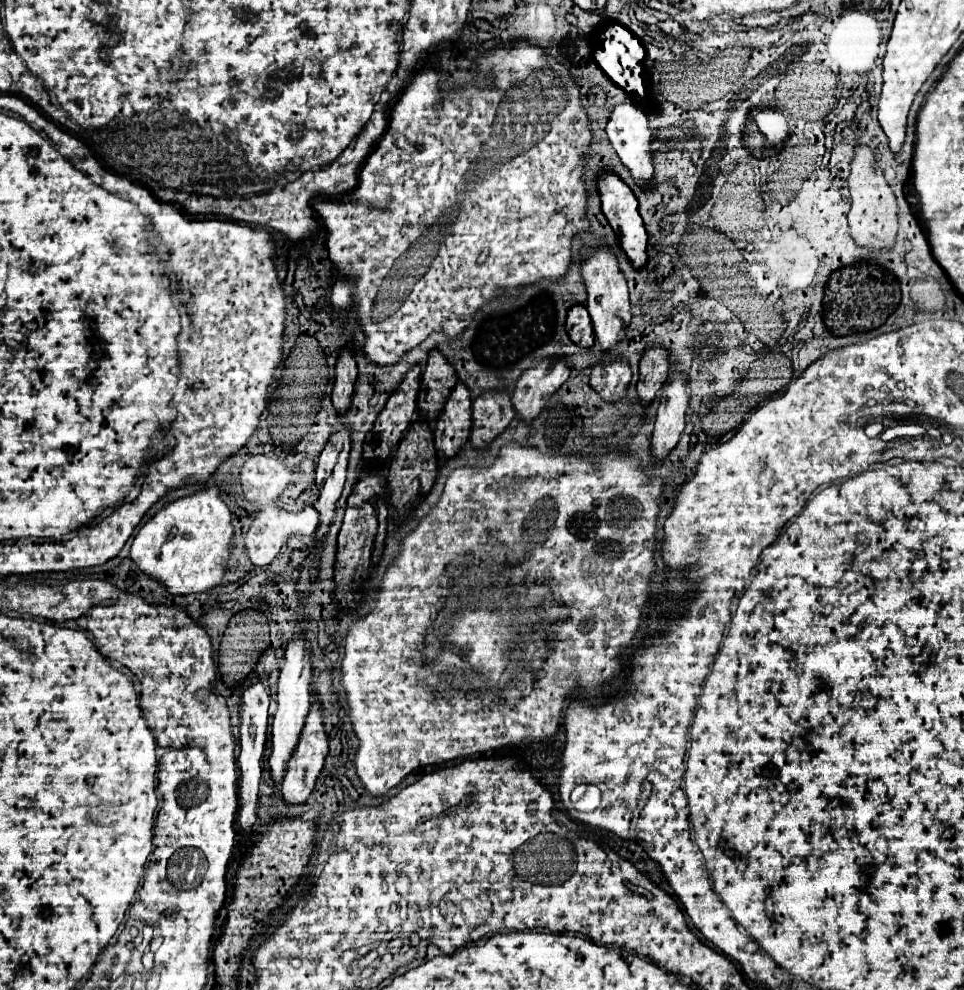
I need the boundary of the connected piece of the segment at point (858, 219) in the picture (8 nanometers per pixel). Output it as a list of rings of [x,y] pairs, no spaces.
[[[867,144],[855,146],[855,154],[851,160],[851,174],[847,178],[849,194],[851,194],[851,210],[849,210],[849,226],[851,236],[861,246],[873,248],[891,248],[897,236],[897,202],[891,186],[883,176],[879,162],[875,160],[873,150]]]

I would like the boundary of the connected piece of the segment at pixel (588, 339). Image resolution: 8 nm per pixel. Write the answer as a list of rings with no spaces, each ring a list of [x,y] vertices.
[[[575,304],[567,312],[567,332],[569,332],[571,340],[575,344],[579,344],[581,348],[589,348],[593,344],[593,340],[595,340],[593,324],[591,324],[591,316],[583,304]]]

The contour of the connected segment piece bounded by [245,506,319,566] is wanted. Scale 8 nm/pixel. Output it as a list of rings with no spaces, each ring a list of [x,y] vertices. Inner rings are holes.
[[[267,506],[267,510],[258,510],[255,515],[257,516],[255,516],[245,537],[245,546],[251,551],[250,559],[255,566],[269,566],[289,536],[293,536],[293,534],[311,536],[311,534],[315,534],[315,530],[319,526],[319,512],[313,506],[305,506],[297,514],[281,510],[277,506]]]

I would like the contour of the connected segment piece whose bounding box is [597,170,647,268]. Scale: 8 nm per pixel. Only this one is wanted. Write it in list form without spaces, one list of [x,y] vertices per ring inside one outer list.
[[[601,170],[597,174],[597,190],[599,190],[599,196],[601,196],[603,214],[609,220],[611,228],[617,232],[625,254],[631,258],[633,266],[637,266],[637,268],[645,266],[645,262],[647,262],[647,252],[645,252],[645,248],[647,248],[647,232],[645,232],[643,220],[641,220],[641,216],[637,212],[635,194],[631,192],[631,188],[613,170]]]

